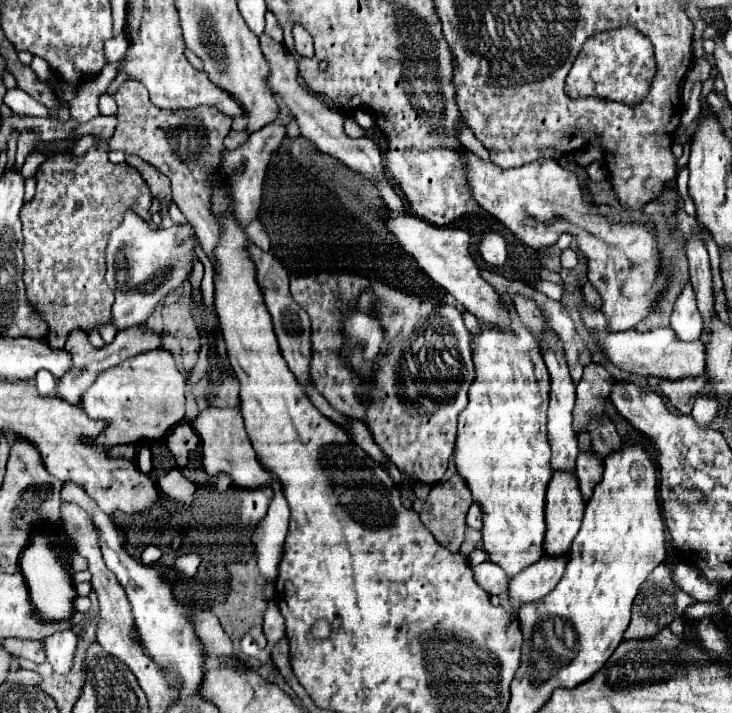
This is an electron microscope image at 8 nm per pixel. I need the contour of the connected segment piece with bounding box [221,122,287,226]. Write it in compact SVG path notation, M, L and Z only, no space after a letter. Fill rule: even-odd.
M273 122L257 132L253 132L247 140L247 144L243 144L237 150L225 150L223 152L223 162L221 162L221 174L227 180L231 194L233 194L233 202L235 202L235 218L241 226L247 226L259 212L261 206L261 194L263 194L263 180L265 180L265 172L267 166L271 162L271 154L281 146L283 138L287 136L287 124L283 122Z

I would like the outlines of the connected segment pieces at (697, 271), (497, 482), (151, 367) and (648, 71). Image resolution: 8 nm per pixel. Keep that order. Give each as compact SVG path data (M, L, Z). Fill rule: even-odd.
M691 236L687 240L687 258L691 270L691 284L697 298L697 308L703 316L703 330L709 332L709 324L713 322L713 280L709 254L699 236Z
M501 294L505 310L509 312L509 330L485 324L477 318L479 336L473 336L471 352L475 364L475 380L469 388L469 404L459 414L457 440L455 440L455 468L457 474L469 482L473 500L481 504L483 510L483 546L489 552L491 562L501 566L507 576L515 576L523 568L531 566L543 554L545 538L545 490L551 480L551 448L545 432L545 416L549 406L549 372L543 362L539 342L533 338L527 326L519 320L513 300Z
M157 348L151 352L143 352L143 354L137 354L125 362L121 362L119 366L113 366L113 368L107 368L105 372L101 372L97 376L97 380L93 382L93 386L83 394L81 408L87 412L89 418L109 422L105 432L93 440L93 446L97 446L97 448L109 450L119 444L133 444L133 442L145 442L145 440L157 442L175 424L185 420L185 376L179 370L179 366L175 364L171 350Z
M621 26L609 32L599 32L589 38L589 42L581 48L565 80L565 92L571 98L583 98L583 96L609 98L613 102L633 106L647 96L655 70L657 66L655 66L653 46L645 38L645 34L641 34L633 26Z

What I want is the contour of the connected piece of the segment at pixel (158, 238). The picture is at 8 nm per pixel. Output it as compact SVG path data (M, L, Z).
M127 212L119 228L111 232L107 246L107 284L115 292L113 326L127 330L135 324L143 324L155 310L161 298L189 282L191 264L197 260L193 246L191 224L179 224L163 230L153 230L135 212Z

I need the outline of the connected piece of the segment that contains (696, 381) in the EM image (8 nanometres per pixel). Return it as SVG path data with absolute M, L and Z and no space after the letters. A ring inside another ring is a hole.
M697 376L693 380L665 380L665 378L647 378L649 384L659 384L661 392L669 398L669 402L673 404L675 410L679 410L681 414L689 414L693 408L693 400L697 396L697 390L701 390L701 386L705 384L703 376Z

